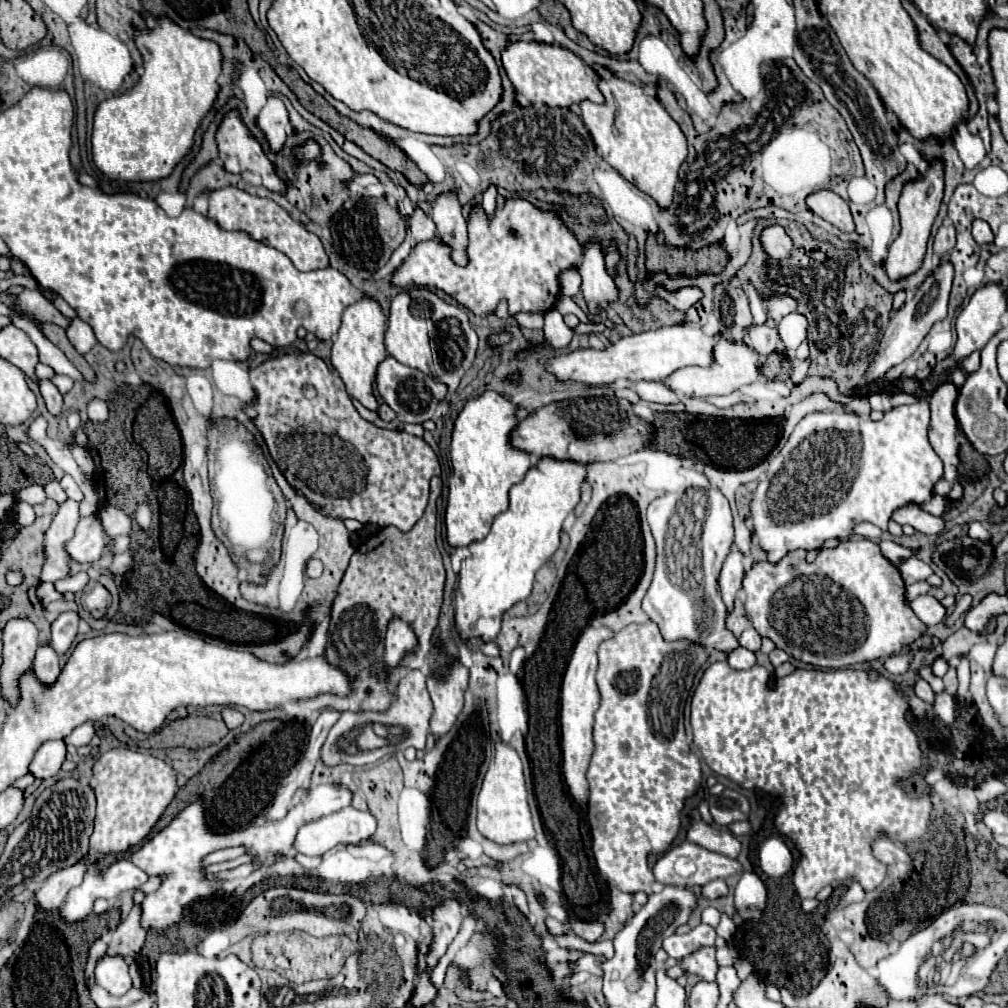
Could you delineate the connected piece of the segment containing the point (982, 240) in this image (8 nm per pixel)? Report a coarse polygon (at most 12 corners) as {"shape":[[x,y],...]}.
{"shape":[[982,219],[972,223],[972,237],[978,245],[994,241],[990,225]]}

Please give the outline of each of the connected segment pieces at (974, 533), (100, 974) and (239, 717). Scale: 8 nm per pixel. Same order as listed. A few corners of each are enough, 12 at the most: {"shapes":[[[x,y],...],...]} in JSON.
{"shapes":[[[980,521],[970,523],[968,535],[972,539],[988,541],[986,525]],[[104,955],[96,983],[112,995],[132,987],[124,955]],[[224,707],[222,719],[228,729],[244,721],[244,715],[232,707]]]}

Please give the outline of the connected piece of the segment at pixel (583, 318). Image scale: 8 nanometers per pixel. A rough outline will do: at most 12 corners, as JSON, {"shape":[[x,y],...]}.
{"shape":[[560,296],[556,309],[563,315],[574,314],[581,322],[593,323],[568,296]]}

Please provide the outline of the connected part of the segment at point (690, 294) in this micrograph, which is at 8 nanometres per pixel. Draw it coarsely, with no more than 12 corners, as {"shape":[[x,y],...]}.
{"shape":[[658,285],[656,295],[682,313],[702,299],[694,285],[668,291]]}

